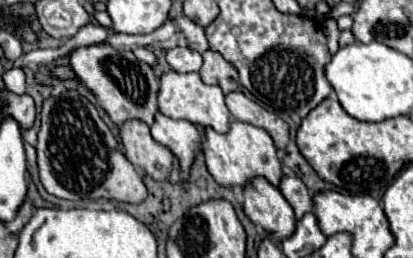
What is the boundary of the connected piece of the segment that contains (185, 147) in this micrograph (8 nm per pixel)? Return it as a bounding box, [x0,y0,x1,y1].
[151,112,203,182]

